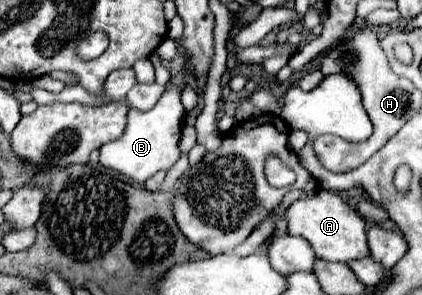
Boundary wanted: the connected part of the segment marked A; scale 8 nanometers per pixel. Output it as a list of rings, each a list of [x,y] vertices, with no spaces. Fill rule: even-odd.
[[[320,189],[312,197],[294,201],[286,209],[286,225],[288,225],[290,235],[300,235],[312,245],[318,259],[346,263],[352,259],[368,257],[364,219],[350,205],[346,205],[338,195],[330,191]]]

